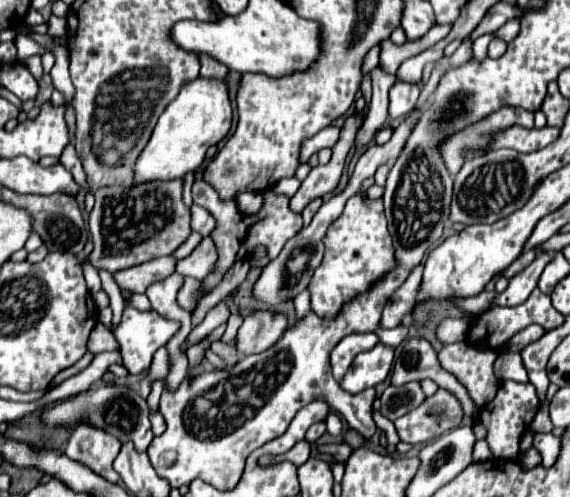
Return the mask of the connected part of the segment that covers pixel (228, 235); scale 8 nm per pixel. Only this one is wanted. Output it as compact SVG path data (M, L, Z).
M196 180L194 182L194 186L192 186L192 198L194 198L194 204L206 208L216 218L216 228L212 230L210 238L216 244L218 260L216 260L214 268L210 270L210 274L202 280L202 290L200 290L202 294L212 292L222 282L222 278L226 276L226 272L232 268L234 262L248 260L250 254L256 250L256 246L264 246L266 252L268 252L268 256L276 258L280 254L280 250L284 248L284 244L302 228L302 216L296 214L296 212L292 212L290 198L286 194L276 194L272 190L268 190L264 194L262 208L258 212L250 214L250 216L244 214L234 200L220 202L218 194L214 192L214 188L208 182L204 182L204 180Z

